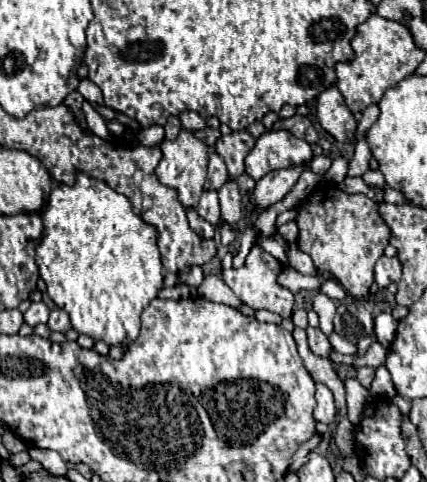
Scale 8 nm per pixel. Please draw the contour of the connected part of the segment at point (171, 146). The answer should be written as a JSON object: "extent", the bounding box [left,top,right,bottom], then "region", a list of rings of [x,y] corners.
{"extent":[155,130,209,208],"region":[[[181,130],[175,140],[161,142],[161,150],[163,150],[163,158],[155,170],[159,182],[169,188],[175,188],[179,192],[179,202],[185,208],[195,208],[195,204],[199,202],[199,196],[203,192],[205,178],[207,178],[207,154],[209,152],[207,152],[205,142],[195,138],[193,132]]]}

